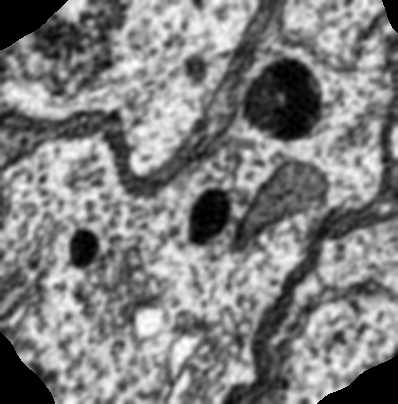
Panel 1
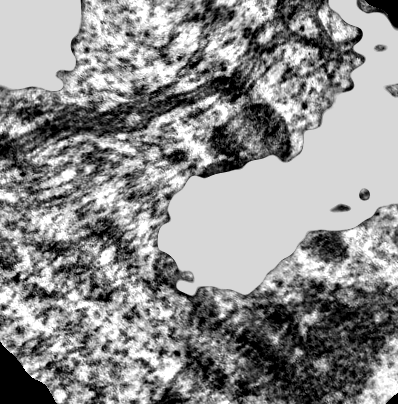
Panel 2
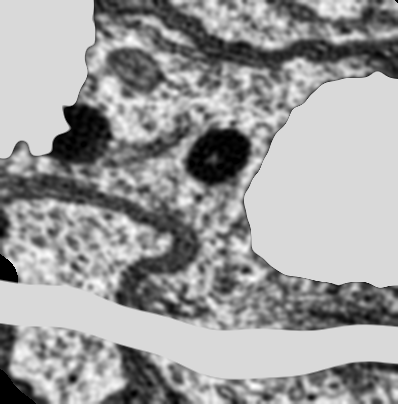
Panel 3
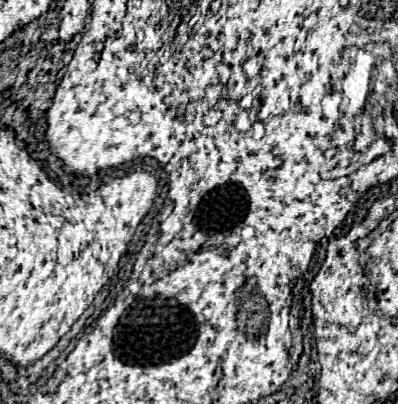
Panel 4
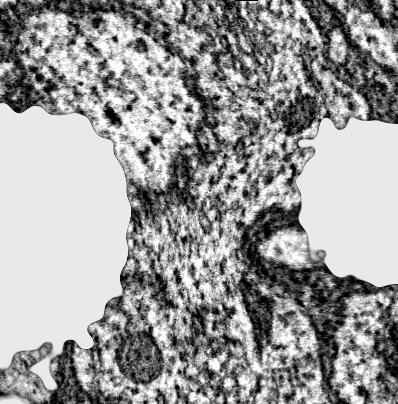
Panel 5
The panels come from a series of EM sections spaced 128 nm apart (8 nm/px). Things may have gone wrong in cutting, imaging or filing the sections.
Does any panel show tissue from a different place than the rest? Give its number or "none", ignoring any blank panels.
none

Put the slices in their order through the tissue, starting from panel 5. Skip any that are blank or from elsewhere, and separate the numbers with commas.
5, 3, 4, 1, 2

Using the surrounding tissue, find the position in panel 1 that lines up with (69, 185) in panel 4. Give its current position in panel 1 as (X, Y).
(119, 106)

